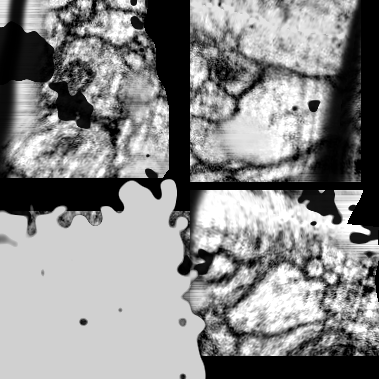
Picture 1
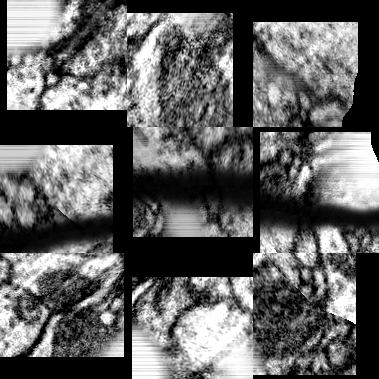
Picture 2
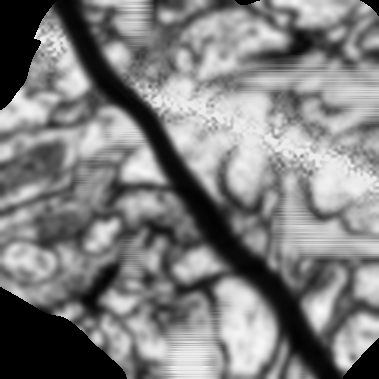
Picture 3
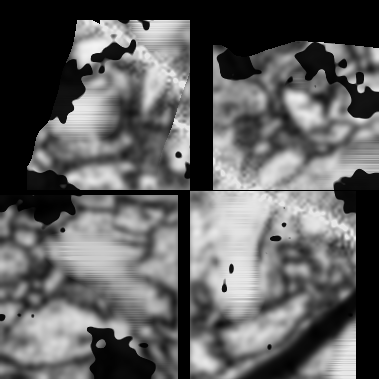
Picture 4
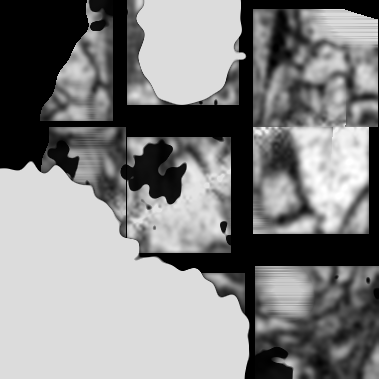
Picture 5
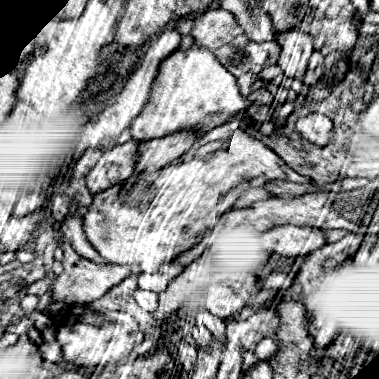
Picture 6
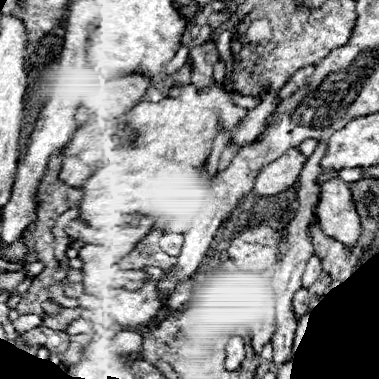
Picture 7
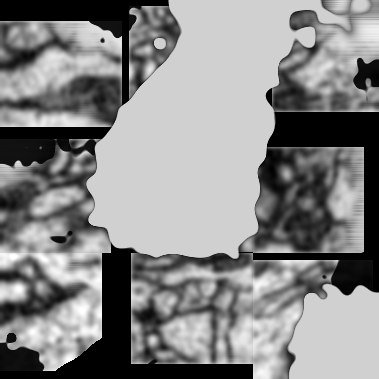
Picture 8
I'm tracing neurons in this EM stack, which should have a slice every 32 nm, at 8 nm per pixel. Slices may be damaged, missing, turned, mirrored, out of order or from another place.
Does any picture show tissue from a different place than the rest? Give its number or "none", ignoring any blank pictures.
2

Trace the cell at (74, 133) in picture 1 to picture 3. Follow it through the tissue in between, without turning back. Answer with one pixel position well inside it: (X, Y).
(231, 40)

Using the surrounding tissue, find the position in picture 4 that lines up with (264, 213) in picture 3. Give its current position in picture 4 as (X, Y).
(164, 339)

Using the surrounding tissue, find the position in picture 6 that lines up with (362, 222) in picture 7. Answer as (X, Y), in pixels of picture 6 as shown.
(341, 337)

